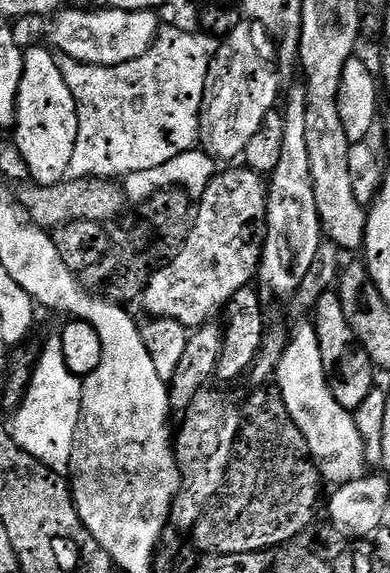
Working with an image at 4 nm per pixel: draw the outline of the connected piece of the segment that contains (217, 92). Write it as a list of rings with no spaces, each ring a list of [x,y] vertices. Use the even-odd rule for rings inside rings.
[[[234,32],[217,46],[217,55],[211,60],[205,85],[205,99],[201,105],[201,128],[199,131],[199,146],[210,158],[221,164],[229,164],[232,158],[240,159],[244,155],[251,136],[261,130],[266,116],[274,109],[277,100],[277,82],[271,71],[265,67],[263,59],[257,55],[253,42],[244,38],[241,32]]]

